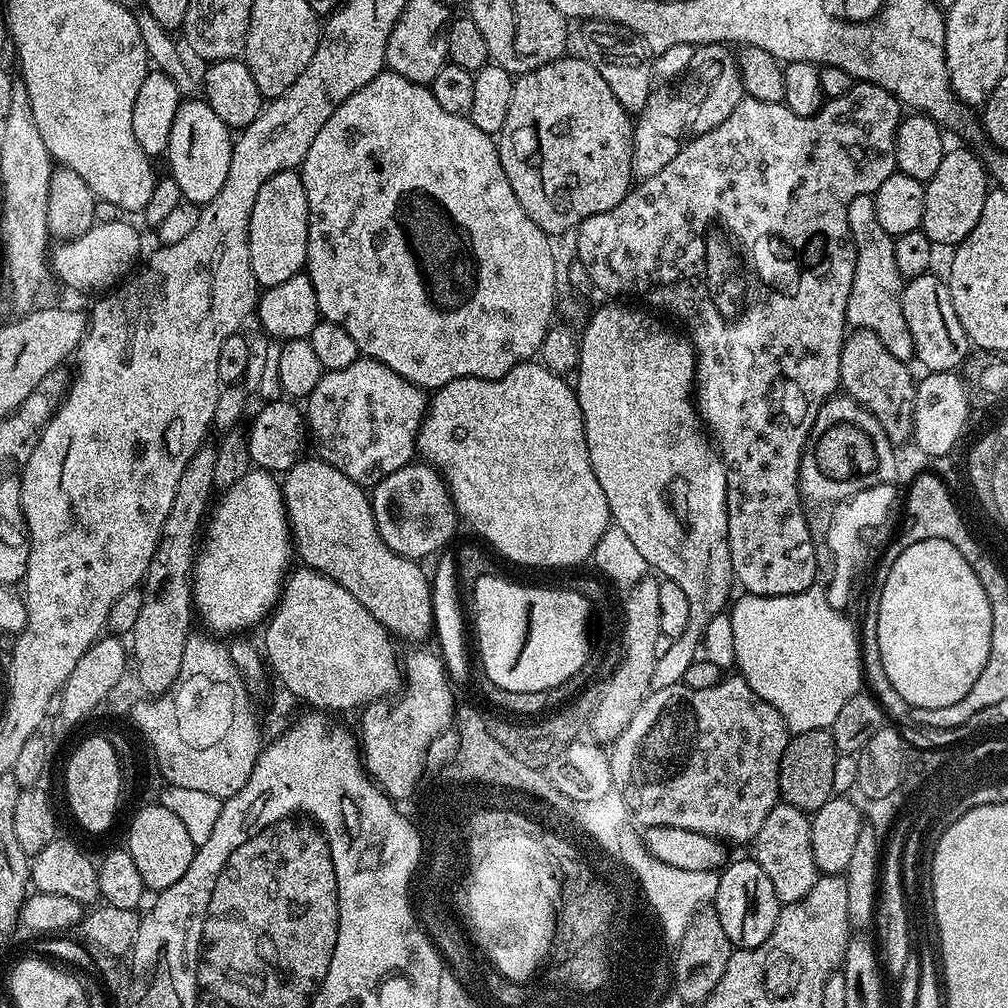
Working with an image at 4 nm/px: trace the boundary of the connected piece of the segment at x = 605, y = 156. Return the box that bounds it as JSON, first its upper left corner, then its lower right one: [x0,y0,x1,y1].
[498,54,634,238]

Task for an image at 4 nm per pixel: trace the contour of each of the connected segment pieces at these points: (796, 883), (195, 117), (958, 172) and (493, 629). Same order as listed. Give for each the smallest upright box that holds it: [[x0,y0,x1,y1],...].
[[754,802,818,905],[166,98,234,206],[920,148,990,246],[471,574,590,692]]

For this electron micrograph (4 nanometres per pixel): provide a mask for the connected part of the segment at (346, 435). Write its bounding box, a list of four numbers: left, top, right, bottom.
[306,358,429,486]

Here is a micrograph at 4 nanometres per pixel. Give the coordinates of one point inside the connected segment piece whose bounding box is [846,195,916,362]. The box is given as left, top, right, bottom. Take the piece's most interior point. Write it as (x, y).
(874, 305)

